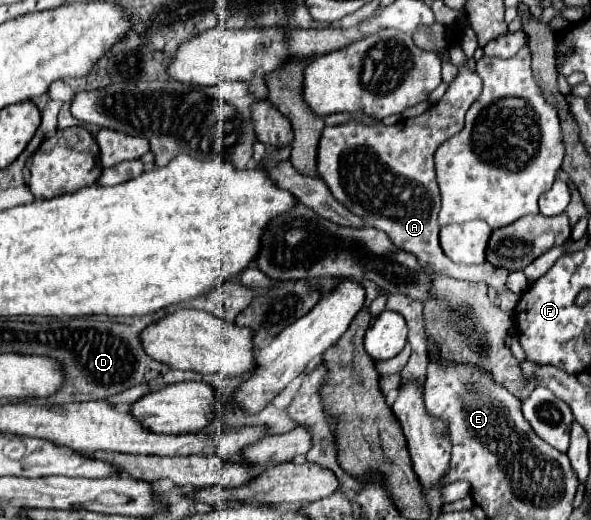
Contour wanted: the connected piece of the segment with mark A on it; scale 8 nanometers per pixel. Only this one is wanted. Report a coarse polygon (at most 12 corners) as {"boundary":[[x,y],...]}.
{"boundary":[[480,77],[394,125],[324,127],[316,167],[332,195],[438,275],[508,271],[454,265],[438,243],[432,155],[462,129]]}

